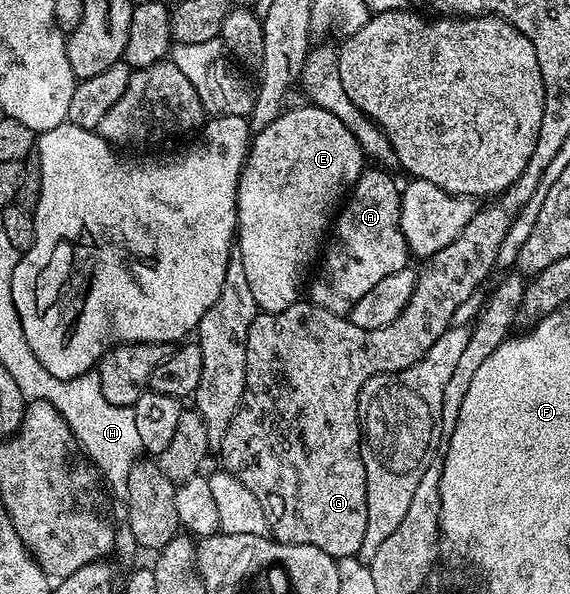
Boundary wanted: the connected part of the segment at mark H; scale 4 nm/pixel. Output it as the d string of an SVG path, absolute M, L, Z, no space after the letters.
M96 370L82 373L72 379L57 379L42 390L43 397L56 408L69 428L75 432L76 441L101 473L111 495L113 492L120 500L127 499L132 466L124 466L124 478L120 478L112 462L124 462L124 454L132 454L132 462L136 462L143 455L144 449L139 439L138 428L135 427L132 407L112 405L106 400L101 390L100 373Z

